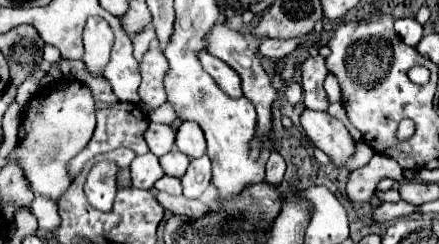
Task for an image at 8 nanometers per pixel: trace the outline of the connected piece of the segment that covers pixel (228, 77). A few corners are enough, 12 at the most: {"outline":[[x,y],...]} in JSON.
{"outline":[[201,50],[205,70],[229,96],[241,98],[241,78],[233,68]]}

